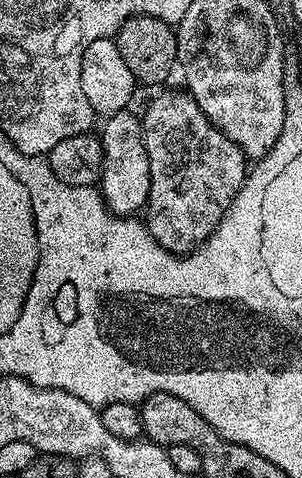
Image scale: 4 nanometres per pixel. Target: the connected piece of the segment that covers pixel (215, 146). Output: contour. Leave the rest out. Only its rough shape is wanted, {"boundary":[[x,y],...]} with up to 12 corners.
{"boundary":[[187,91],[142,112],[148,233],[200,247],[246,157]]}

